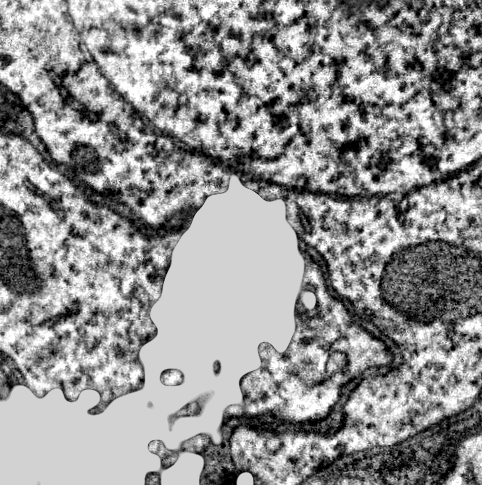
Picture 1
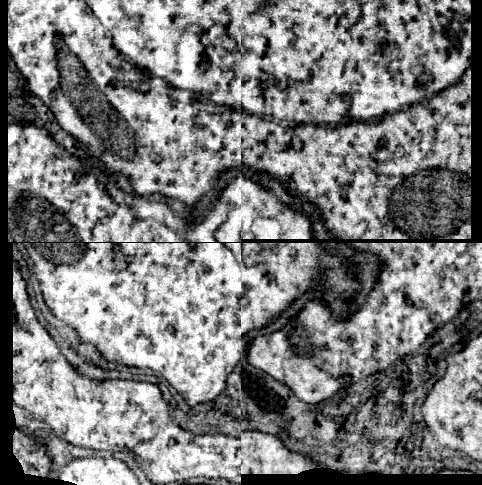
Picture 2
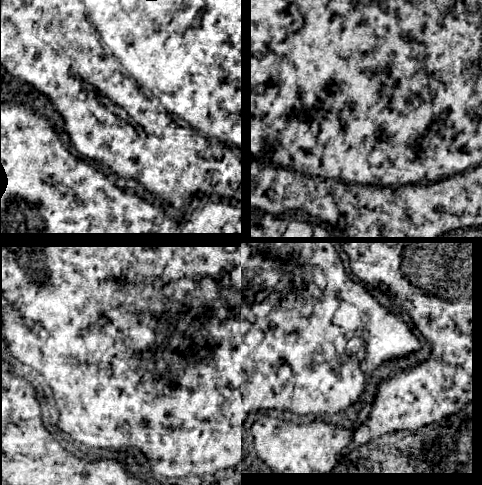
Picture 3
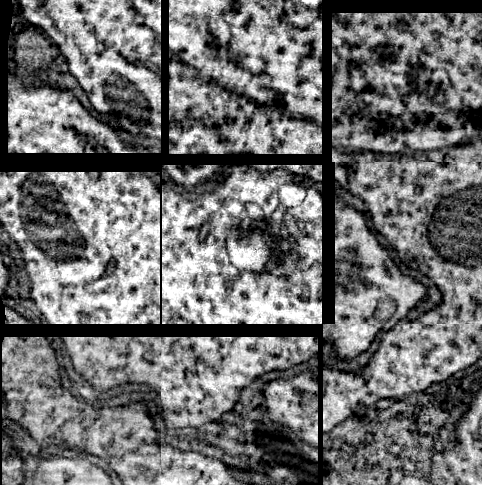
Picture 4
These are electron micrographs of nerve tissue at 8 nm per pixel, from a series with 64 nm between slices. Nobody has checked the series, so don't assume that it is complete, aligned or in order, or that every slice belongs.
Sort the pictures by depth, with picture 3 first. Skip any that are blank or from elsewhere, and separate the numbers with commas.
3, 1, 4, 2

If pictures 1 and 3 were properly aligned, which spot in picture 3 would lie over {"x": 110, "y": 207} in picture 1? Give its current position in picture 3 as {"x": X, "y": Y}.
{"x": 135, "y": 201}

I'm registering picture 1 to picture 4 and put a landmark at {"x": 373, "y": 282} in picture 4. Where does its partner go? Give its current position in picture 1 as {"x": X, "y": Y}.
{"x": 325, "y": 337}

